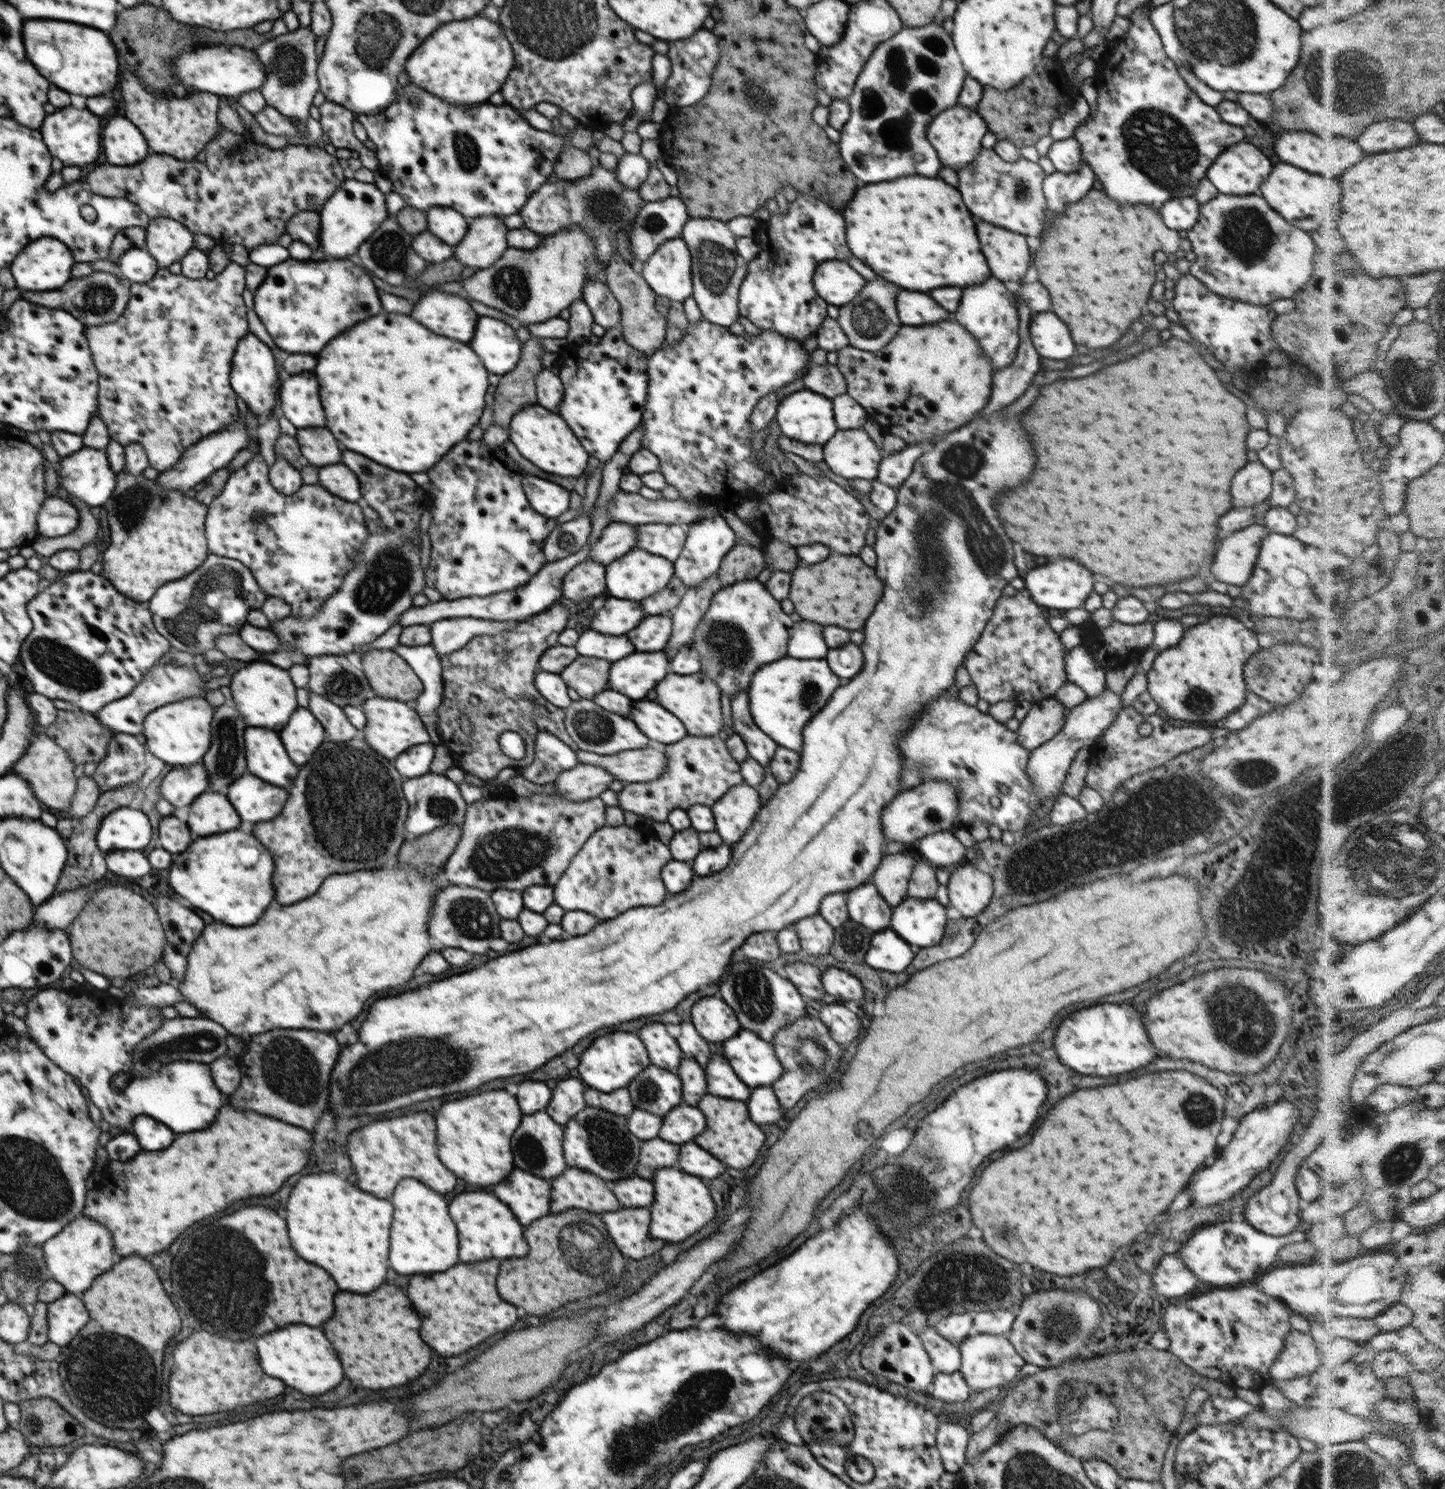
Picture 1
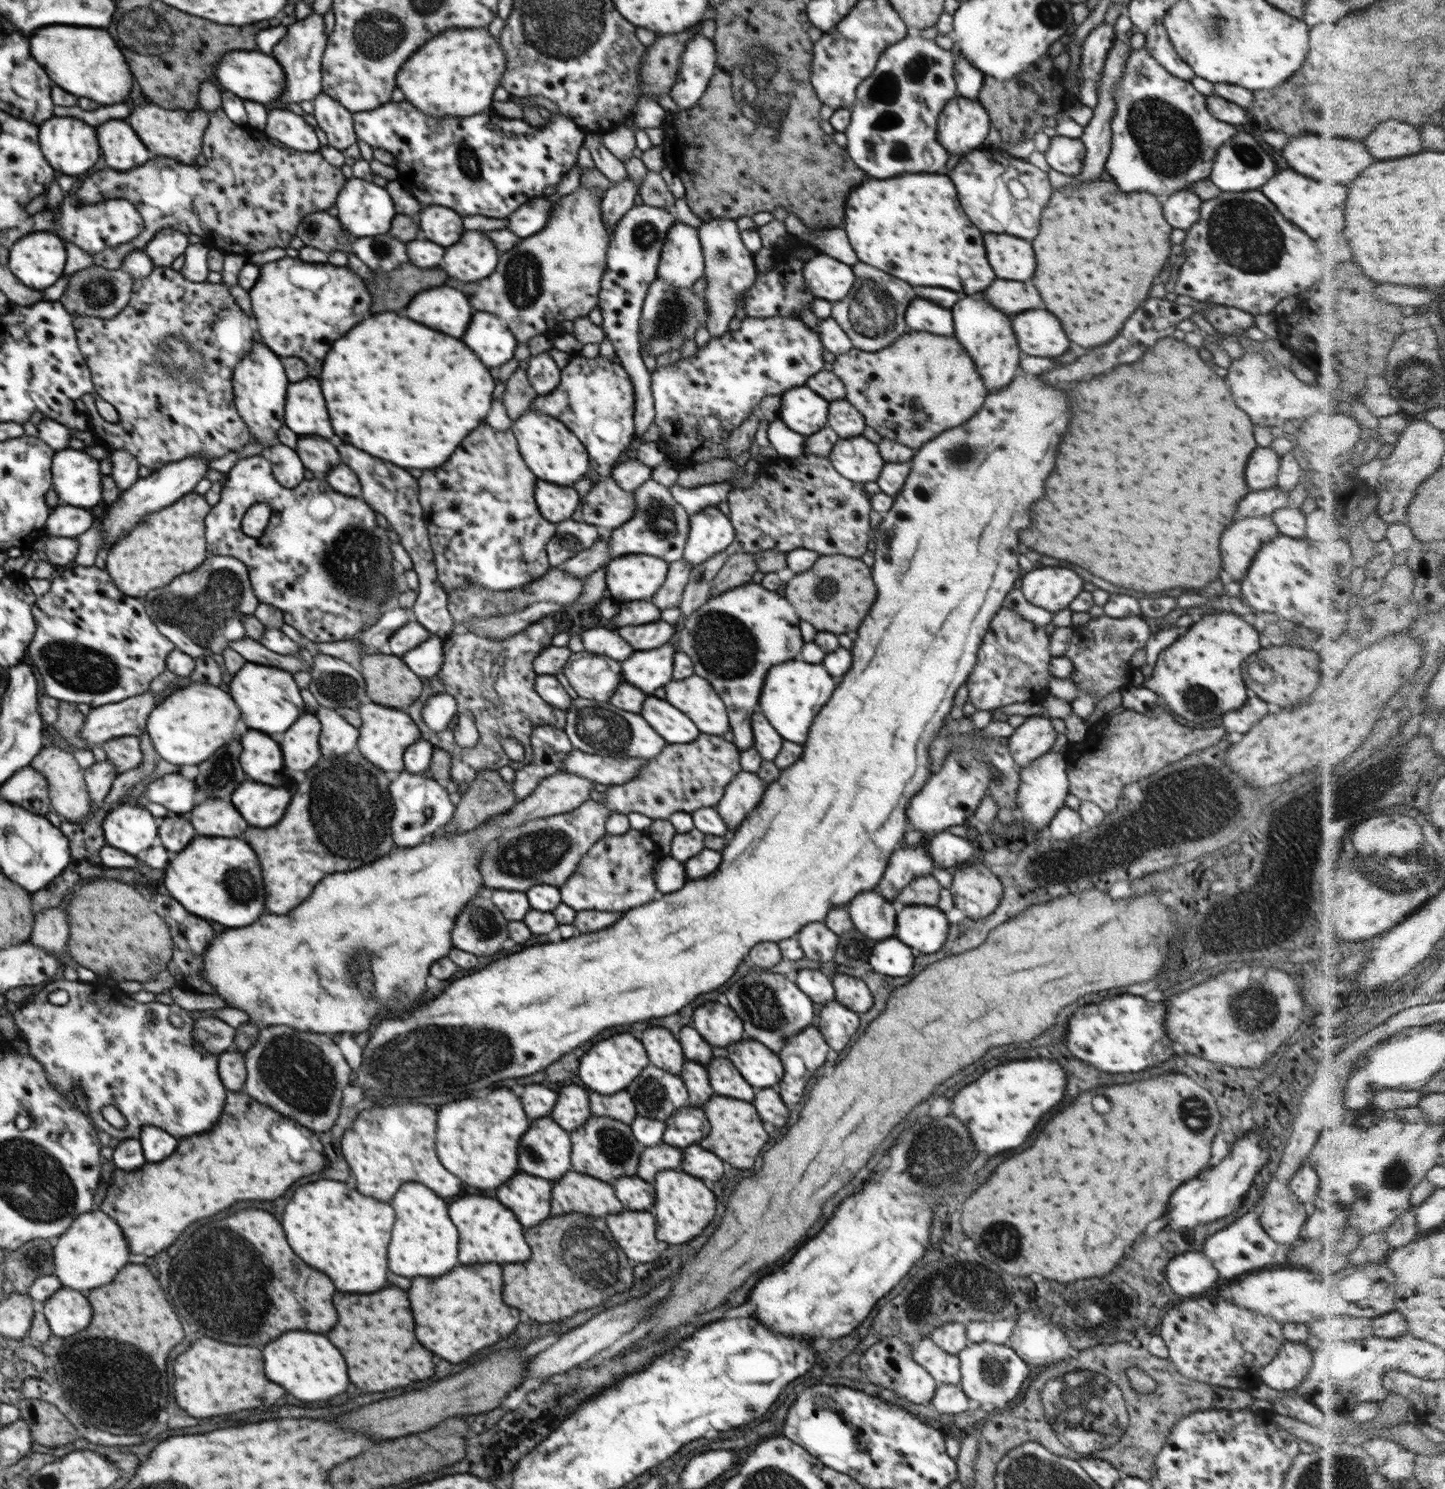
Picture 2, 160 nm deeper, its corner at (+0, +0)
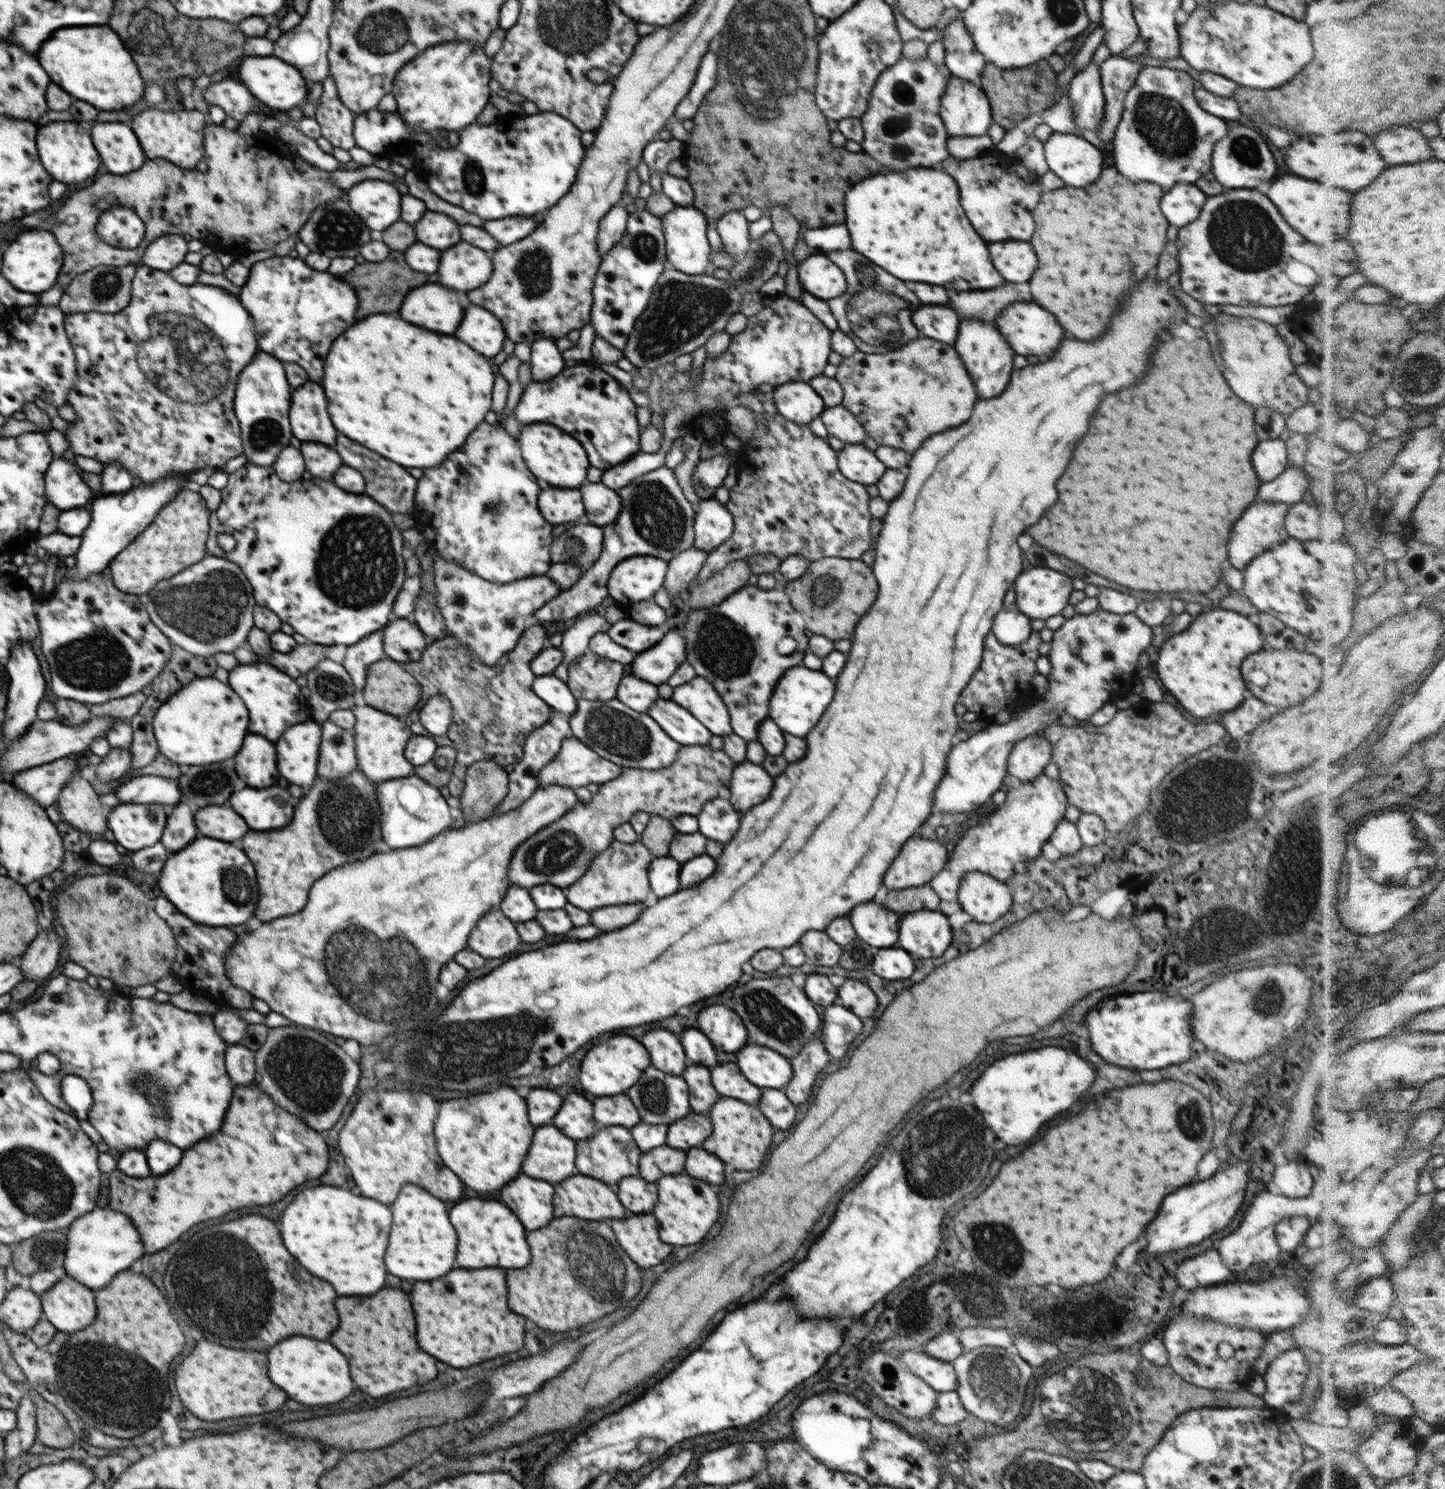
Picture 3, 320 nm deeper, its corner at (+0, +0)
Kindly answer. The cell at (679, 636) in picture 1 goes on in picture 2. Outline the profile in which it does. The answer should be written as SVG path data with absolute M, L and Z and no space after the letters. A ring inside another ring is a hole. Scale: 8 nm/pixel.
M803 453L802 456L798 458L782 458L777 457L775 460L768 460L761 465L761 468L758 469L758 477L754 478L754 482L750 482L750 486L746 486L746 489L732 488L731 491L727 494L727 500L729 502L731 524L735 530L736 536L732 541L732 544L729 544L722 552L714 554L713 557L707 558L704 562L697 564L692 567L688 584L685 586L683 592L683 599L679 604L679 609L681 610L681 615L689 617L694 610L698 610L703 604L706 604L706 601L710 598L710 591L712 588L712 581L717 575L717 572L724 566L724 563L728 560L729 556L740 552L748 552L754 554L760 551L766 551L770 549L776 549L784 551L786 553L792 552L797 548L806 548L817 552L820 555L828 556L832 554L842 554L850 558L861 558L861 556L867 551L867 544L870 542L870 539L873 538L868 532L870 532L870 514L871 502L866 493L858 486L857 483L844 478L835 468L834 465L828 460L828 457L814 456L814 454Z

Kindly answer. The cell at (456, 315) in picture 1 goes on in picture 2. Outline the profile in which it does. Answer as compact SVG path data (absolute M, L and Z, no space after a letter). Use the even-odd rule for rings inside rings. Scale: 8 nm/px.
M448 286L420 292L408 306L408 318L432 330L462 338L472 318L468 298Z

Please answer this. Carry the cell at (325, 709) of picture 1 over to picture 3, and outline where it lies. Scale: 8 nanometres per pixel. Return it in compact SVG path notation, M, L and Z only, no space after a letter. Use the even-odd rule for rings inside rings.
M327 720L321 724L318 774L325 780L338 780L357 770L355 737L353 731L336 726Z

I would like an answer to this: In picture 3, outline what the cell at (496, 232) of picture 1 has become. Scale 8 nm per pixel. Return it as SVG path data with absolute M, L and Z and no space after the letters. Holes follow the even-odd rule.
M466 242L452 246L442 252L438 282L454 290L474 290L488 282L492 274L492 260L484 250L478 250Z

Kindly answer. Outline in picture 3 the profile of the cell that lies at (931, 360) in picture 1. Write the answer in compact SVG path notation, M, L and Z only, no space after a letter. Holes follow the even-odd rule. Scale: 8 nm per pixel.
M924 336L884 354L866 354L857 350L854 354L843 357L841 364L837 366L835 379L843 389L841 406L860 420L867 438L876 440L879 445L900 448L908 454L914 454L932 434L966 422L972 416L972 408L978 400L974 383L953 345Z

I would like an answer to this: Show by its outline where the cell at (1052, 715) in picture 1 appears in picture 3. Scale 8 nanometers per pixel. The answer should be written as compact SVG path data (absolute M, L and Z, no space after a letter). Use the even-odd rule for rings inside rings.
M1041 732L1018 740L1011 750L1007 773L1020 782L1032 782L1043 773L1051 759L1051 744Z

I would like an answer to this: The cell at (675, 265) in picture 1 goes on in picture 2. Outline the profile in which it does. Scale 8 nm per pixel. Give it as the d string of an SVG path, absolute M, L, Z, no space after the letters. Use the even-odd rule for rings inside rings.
M674 221L669 228L664 246L661 250L657 276L667 280L671 286L692 287L699 279L705 276L705 258L702 245L698 236L698 229L681 221Z

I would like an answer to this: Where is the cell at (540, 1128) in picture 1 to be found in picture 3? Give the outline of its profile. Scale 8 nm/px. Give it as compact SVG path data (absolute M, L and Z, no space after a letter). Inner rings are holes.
M540 1126L534 1132L534 1142L522 1164L522 1172L530 1178L562 1182L568 1176L578 1174L578 1170L574 1168L574 1160L576 1142L566 1138L554 1126Z

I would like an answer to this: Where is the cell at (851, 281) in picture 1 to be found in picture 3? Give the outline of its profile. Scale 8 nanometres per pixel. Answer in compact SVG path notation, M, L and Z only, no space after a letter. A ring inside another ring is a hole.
M814 251L797 264L797 277L802 290L825 301L842 296L847 289L842 269L821 252Z

